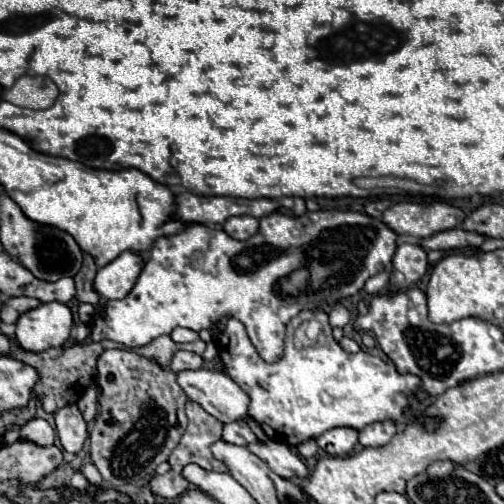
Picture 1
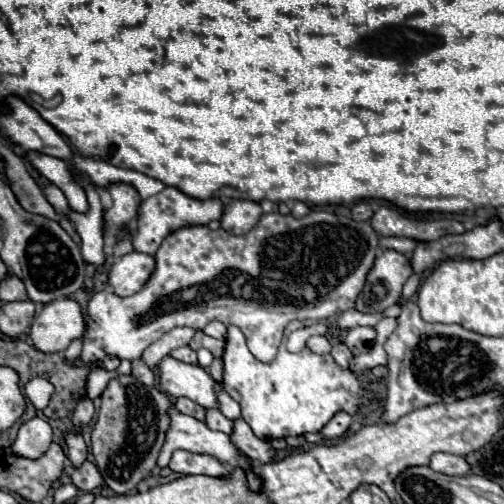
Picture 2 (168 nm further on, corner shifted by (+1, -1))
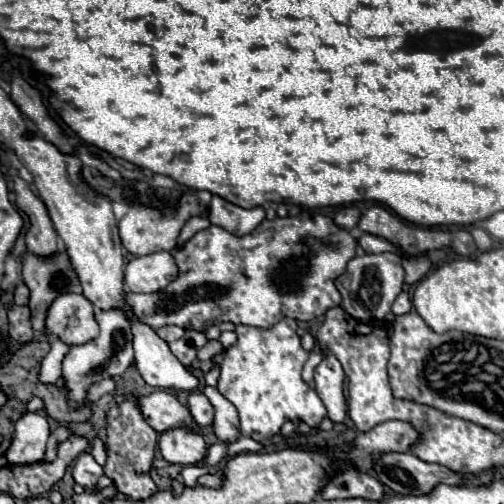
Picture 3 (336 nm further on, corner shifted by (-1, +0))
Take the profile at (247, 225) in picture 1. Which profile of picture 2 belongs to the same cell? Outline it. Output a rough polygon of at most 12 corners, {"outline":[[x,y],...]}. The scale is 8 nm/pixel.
{"outline":[[234,199],[224,205],[220,225],[244,235],[260,221],[258,203]]}

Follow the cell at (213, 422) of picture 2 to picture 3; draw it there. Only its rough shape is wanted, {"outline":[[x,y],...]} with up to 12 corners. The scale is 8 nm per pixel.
{"outline":[[202,390],[190,394],[188,410],[200,426],[214,422]]}

